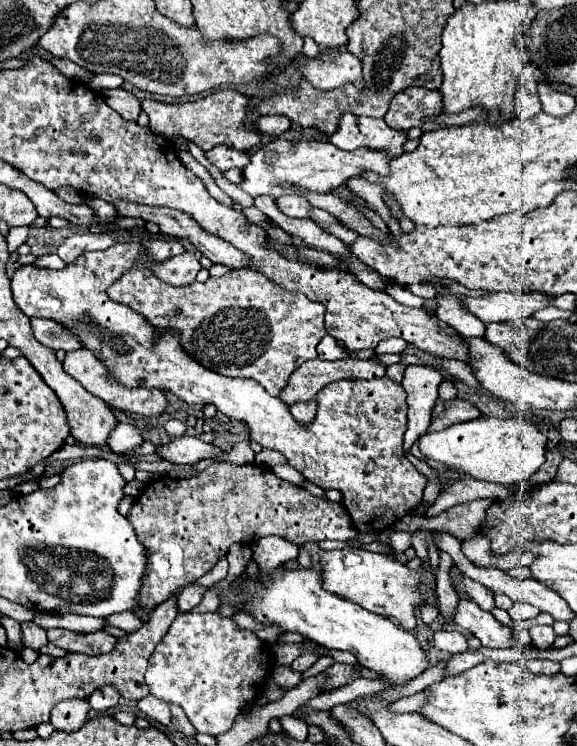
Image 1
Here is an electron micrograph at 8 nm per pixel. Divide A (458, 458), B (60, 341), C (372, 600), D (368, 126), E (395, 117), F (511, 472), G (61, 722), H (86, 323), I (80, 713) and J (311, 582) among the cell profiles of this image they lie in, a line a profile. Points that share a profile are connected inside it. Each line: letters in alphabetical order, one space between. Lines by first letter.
A F
B
C
D
E
G I
H
J

